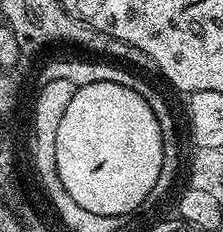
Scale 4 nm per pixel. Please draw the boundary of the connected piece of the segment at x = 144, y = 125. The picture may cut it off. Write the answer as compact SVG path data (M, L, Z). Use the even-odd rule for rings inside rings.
M90 80L90 85L83 84L76 90L74 98L67 106L67 111L60 120L59 131L56 136L56 166L59 171L59 177L63 181L63 187L67 191L67 195L71 195L71 199L75 199L75 203L79 203L79 207L86 208L98 215L105 216L123 216L132 214L132 209L137 209L146 200L150 200L152 188L155 187L155 181L159 179L160 167L163 166L163 135L160 134L159 120L148 106L147 99L137 94L131 87L120 86L119 83L103 82L101 80Z

